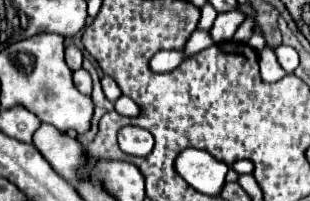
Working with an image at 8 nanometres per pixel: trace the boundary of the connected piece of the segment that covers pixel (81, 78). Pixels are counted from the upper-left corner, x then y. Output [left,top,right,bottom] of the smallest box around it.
[72,68,92,94]

